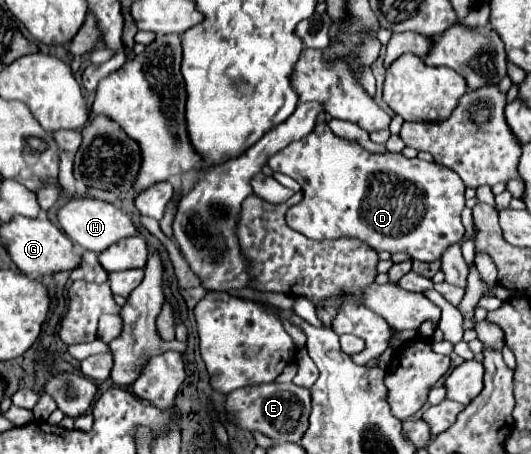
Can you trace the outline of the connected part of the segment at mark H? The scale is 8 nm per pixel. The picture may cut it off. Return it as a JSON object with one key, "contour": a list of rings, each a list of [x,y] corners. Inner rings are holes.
{"contour":[[[73,198],[73,200],[69,200],[59,210],[59,224],[75,244],[79,244],[79,246],[83,246],[85,250],[91,250],[91,252],[103,252],[111,244],[115,244],[115,242],[119,242],[127,236],[135,236],[133,232],[137,232],[137,228],[133,228],[133,222],[125,212],[121,212],[119,208],[115,208],[109,202],[93,200],[93,198]]]}

